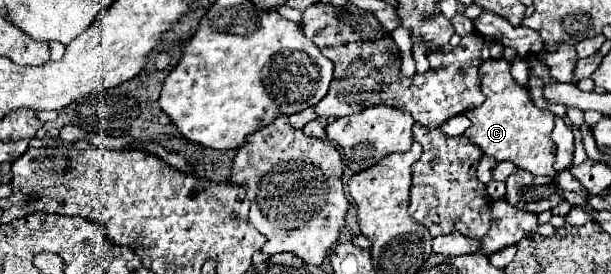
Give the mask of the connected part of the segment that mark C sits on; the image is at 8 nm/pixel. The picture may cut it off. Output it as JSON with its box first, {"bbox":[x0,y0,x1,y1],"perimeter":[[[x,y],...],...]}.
{"bbox":[465,59,555,177],"perimeter":[[[487,59],[479,65],[481,91],[485,93],[485,103],[467,111],[471,127],[465,131],[471,143],[475,143],[485,155],[495,157],[497,161],[513,161],[519,169],[525,169],[533,175],[555,177],[555,145],[551,141],[555,115],[547,109],[535,107],[531,101],[529,89],[515,83],[509,73],[509,61],[505,59]]]}

